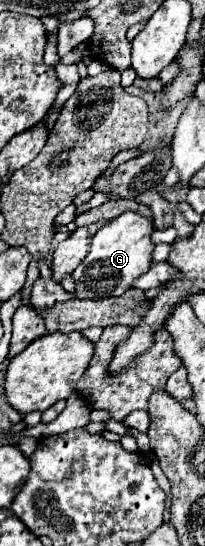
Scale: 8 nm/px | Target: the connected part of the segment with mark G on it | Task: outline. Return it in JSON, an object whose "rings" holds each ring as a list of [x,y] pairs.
{"rings":[[[123,212],[121,216],[113,218],[107,226],[97,230],[97,234],[91,236],[91,246],[85,260],[71,274],[75,280],[75,296],[81,300],[121,296],[133,284],[133,280],[137,280],[149,270],[153,252],[153,242],[149,238],[151,232],[153,222],[135,212]]]}

